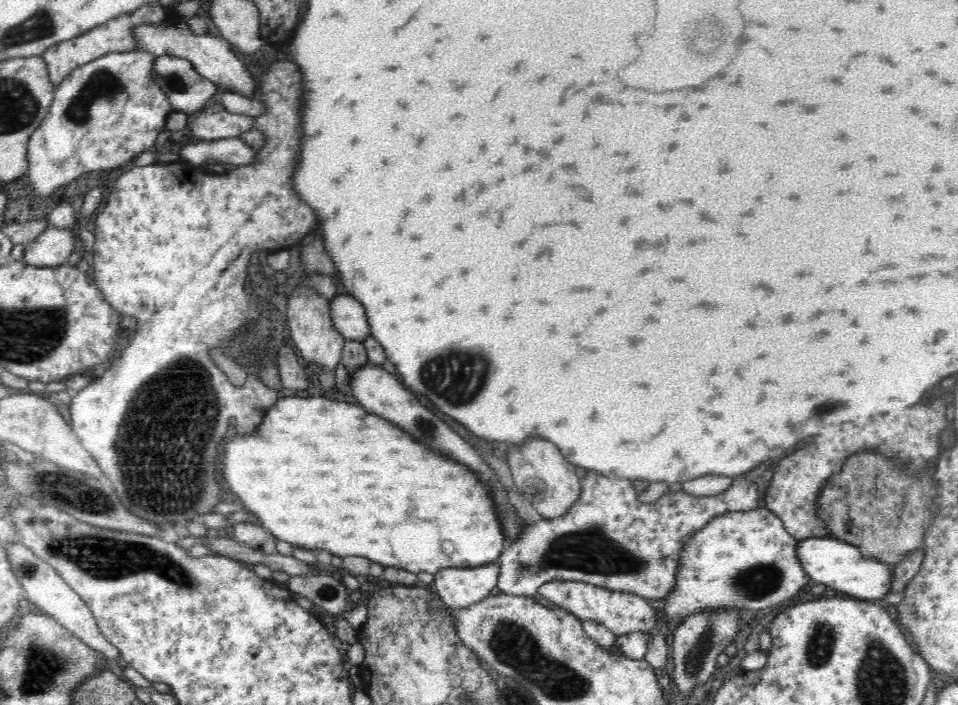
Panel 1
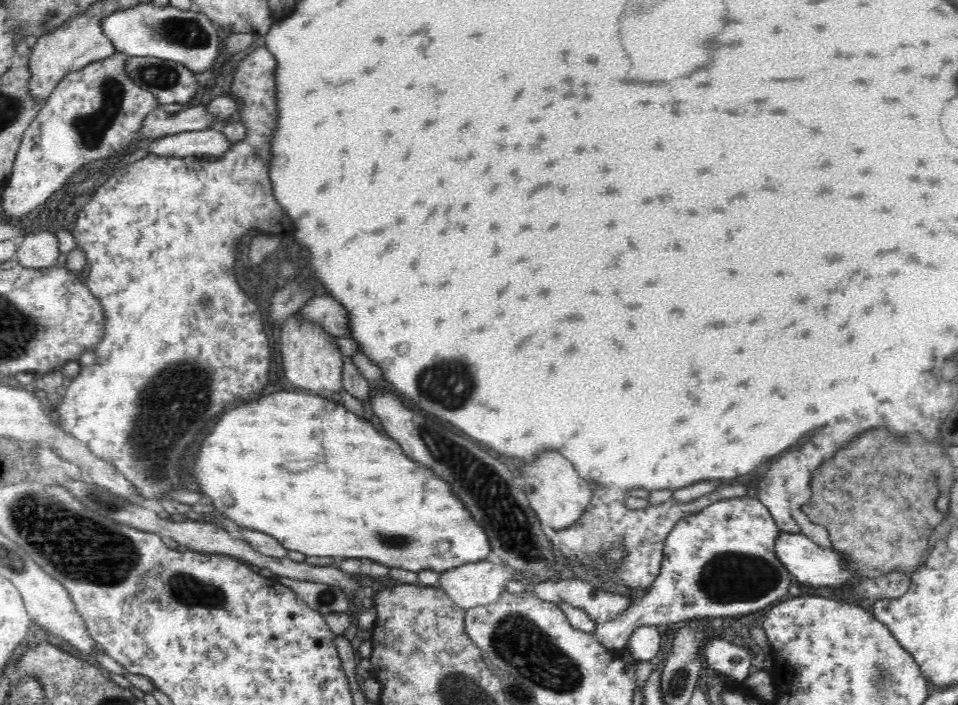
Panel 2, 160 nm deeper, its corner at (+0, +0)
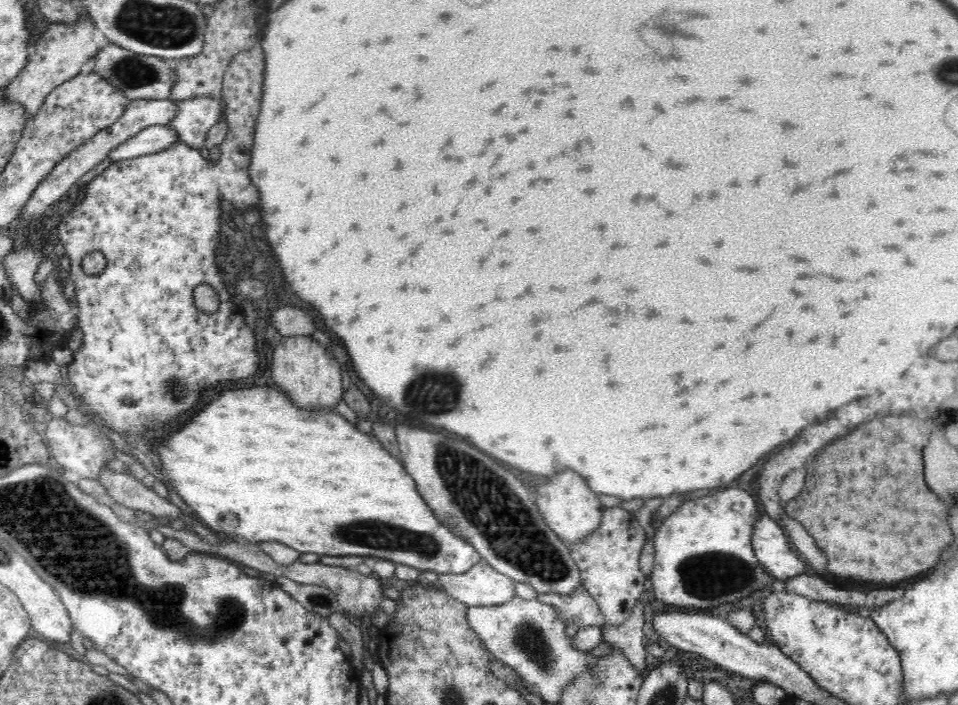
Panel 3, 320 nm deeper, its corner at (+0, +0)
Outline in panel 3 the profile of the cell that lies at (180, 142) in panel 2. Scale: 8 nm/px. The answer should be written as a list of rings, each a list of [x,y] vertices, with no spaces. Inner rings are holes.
[[[152,125],[121,142],[121,145],[118,144],[113,151],[107,154],[107,157],[108,160],[115,163],[163,151],[175,142],[179,142],[179,140],[173,128],[168,125]]]

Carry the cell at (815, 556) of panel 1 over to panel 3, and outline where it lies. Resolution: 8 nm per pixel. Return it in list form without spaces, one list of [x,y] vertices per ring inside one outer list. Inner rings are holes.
[[[762,515],[753,530],[754,556],[772,578],[787,581],[806,573],[804,559],[793,549],[786,532],[770,515]]]

